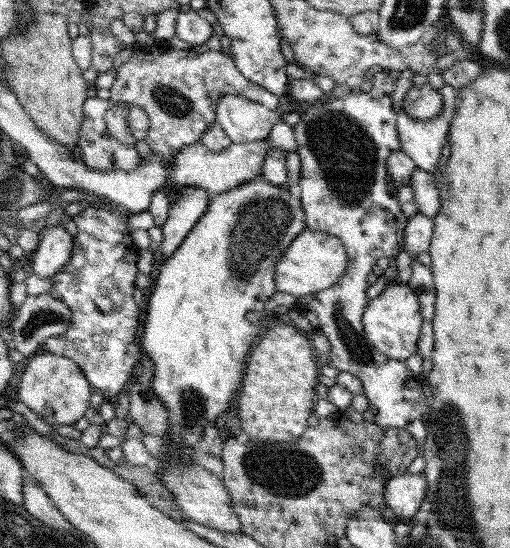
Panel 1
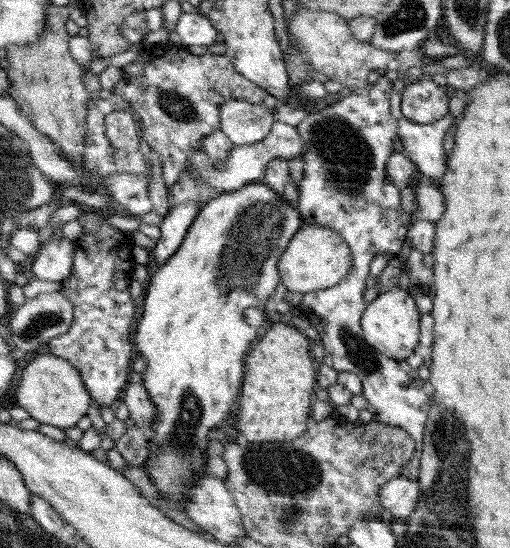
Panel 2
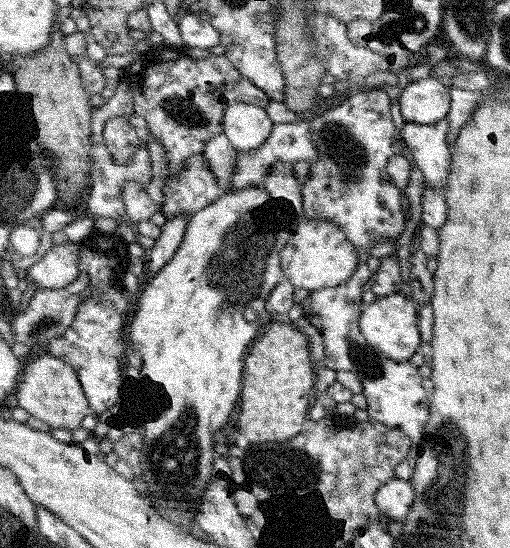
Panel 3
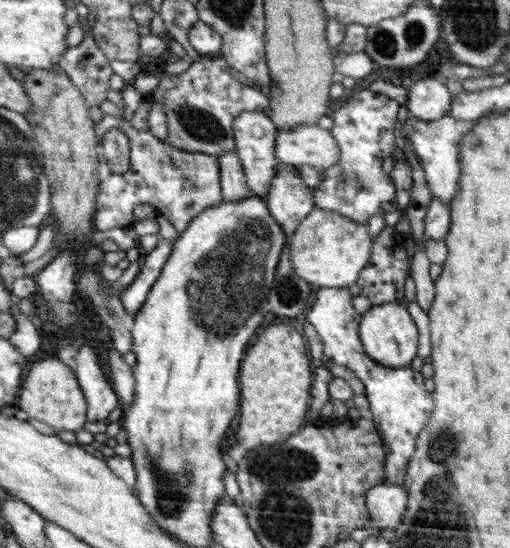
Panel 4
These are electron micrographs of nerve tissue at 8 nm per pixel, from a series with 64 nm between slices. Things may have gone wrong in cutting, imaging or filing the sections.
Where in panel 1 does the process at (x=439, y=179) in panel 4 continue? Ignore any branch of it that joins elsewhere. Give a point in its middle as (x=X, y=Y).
(x=422, y=140)

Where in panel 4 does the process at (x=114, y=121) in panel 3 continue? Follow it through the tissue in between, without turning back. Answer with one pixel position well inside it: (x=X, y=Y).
(x=116, y=146)

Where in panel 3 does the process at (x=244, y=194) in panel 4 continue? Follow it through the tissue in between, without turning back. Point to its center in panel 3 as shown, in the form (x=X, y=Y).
(x=222, y=156)

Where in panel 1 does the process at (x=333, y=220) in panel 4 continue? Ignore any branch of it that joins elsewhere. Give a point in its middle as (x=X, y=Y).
(x=317, y=262)

